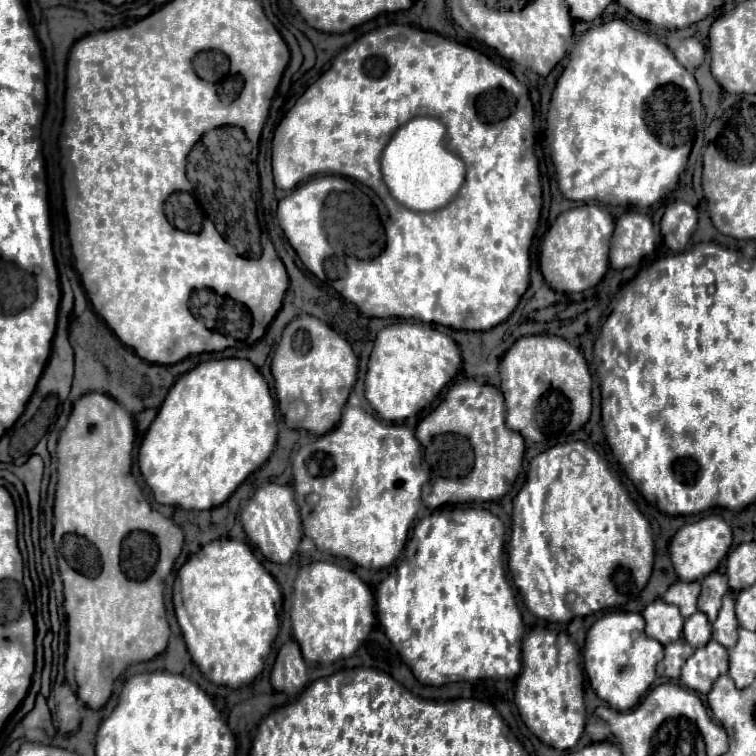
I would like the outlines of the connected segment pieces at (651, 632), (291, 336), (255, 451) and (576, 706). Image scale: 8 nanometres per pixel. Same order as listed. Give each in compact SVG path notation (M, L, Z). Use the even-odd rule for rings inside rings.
M653 600L645 610L645 632L647 636L659 640L661 644L671 644L681 638L683 632L683 618L679 614L679 608L673 604L659 600Z
M297 316L293 318L287 328L283 330L281 342L275 348L271 372L275 378L275 390L279 400L279 410L285 416L285 424L289 428L305 428L313 434L325 434L329 432L337 420L341 418L341 410L349 398L349 392L357 380L359 360L355 352L351 350L349 342L341 338L335 330L331 330L325 322L313 318L313 316Z
M212 359L183 374L169 390L139 448L139 468L159 504L181 506L185 510L209 510L221 506L271 456L275 440L275 402L259 370L246 359Z
M536 627L523 638L523 670L517 678L515 704L527 728L557 750L573 748L585 727L584 676L578 653L565 632Z

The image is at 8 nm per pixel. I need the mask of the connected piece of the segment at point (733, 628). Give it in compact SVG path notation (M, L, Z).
M727 592L723 596L723 606L713 624L713 640L723 644L725 648L733 648L737 642L737 616L735 616L735 594Z

